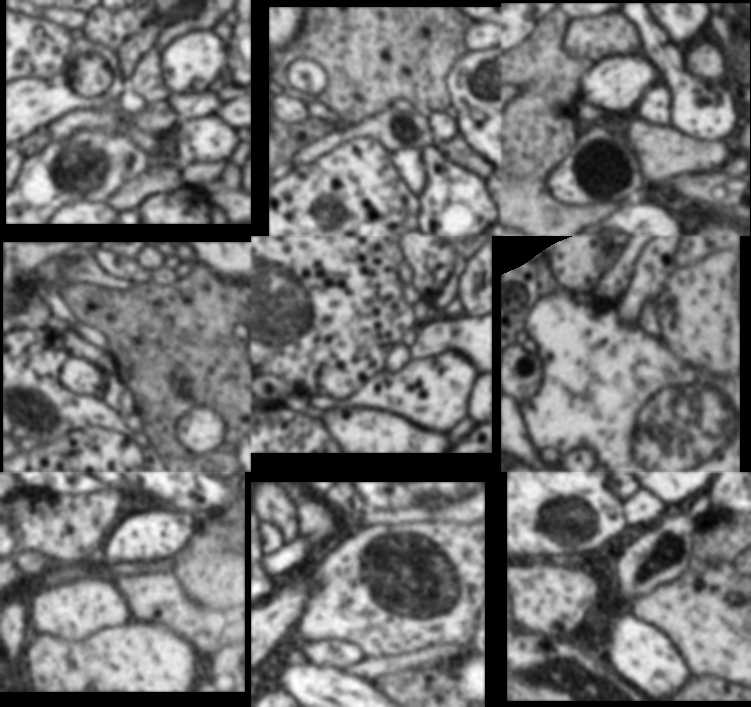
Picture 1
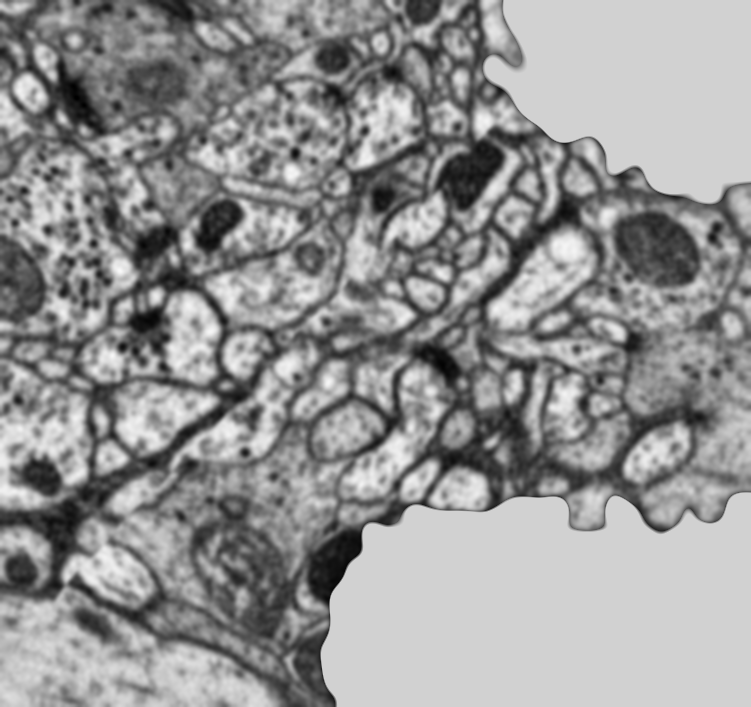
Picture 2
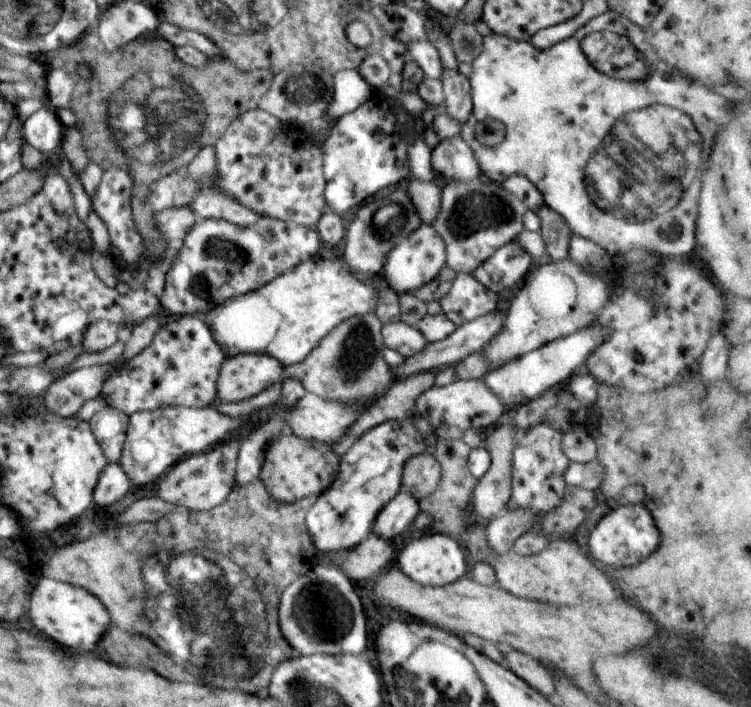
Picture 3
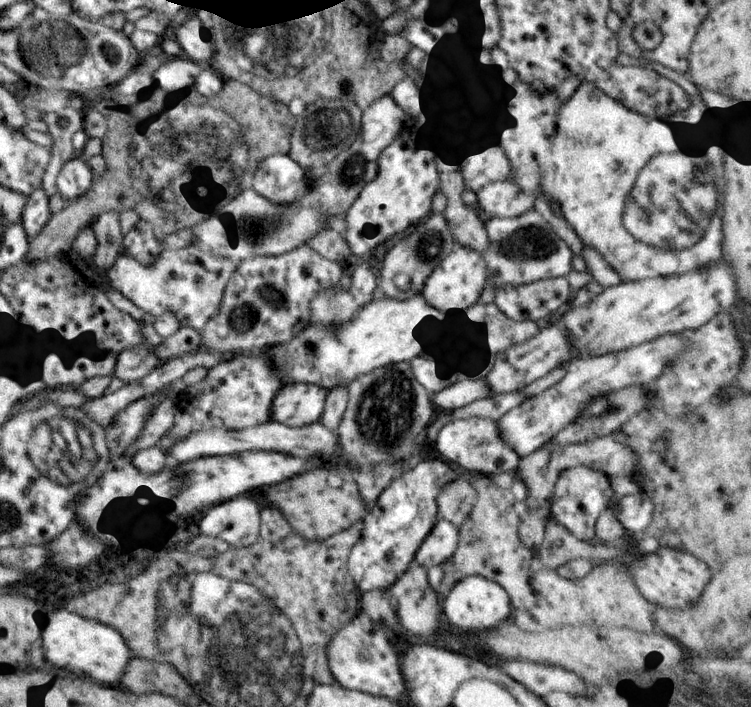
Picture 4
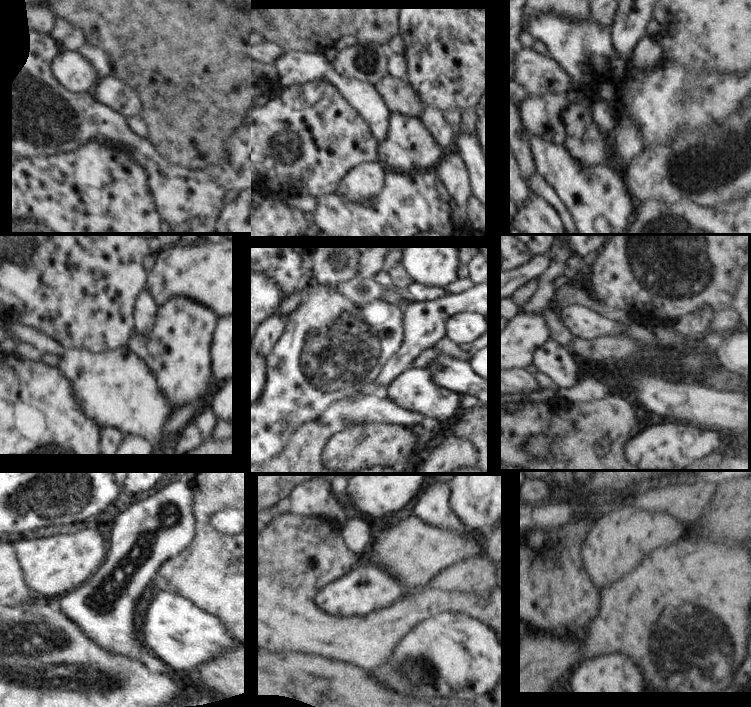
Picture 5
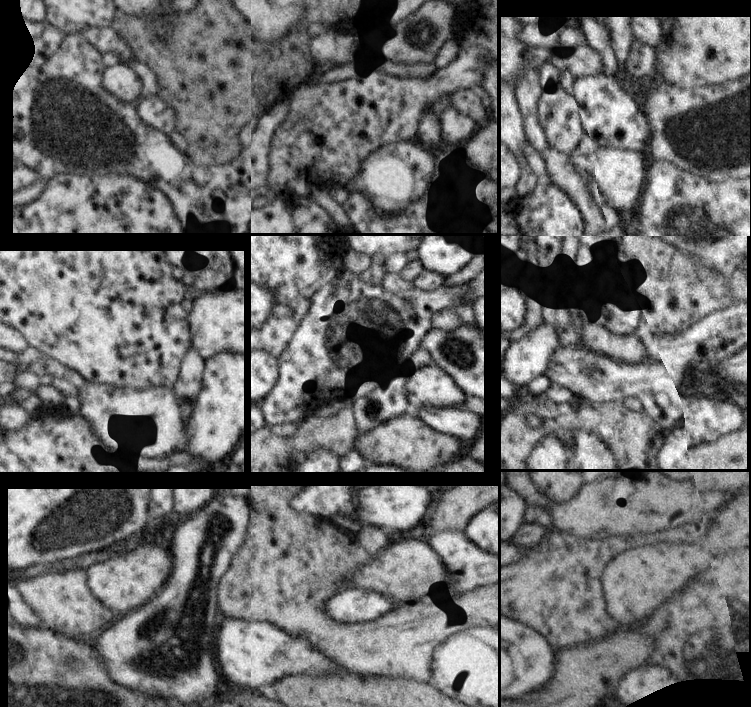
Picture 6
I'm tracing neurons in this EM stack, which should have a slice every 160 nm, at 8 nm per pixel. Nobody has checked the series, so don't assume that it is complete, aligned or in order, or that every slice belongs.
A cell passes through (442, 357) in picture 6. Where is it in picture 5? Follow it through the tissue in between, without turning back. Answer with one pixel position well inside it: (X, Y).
(453, 373)

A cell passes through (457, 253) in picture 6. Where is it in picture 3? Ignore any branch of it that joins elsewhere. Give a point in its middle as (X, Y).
(417, 261)

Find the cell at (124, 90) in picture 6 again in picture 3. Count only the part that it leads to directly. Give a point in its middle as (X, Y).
(44, 129)

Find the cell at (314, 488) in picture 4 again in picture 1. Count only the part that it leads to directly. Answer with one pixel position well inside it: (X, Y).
(598, 38)

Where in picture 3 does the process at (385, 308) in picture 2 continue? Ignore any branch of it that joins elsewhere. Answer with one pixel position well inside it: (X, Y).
(468, 339)

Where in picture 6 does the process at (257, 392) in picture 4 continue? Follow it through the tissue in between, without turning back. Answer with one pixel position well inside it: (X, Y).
(223, 412)

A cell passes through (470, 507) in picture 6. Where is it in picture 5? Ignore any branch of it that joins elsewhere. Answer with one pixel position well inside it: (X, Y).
(453, 453)

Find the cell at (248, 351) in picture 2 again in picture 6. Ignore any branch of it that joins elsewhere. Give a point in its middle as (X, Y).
(260, 371)

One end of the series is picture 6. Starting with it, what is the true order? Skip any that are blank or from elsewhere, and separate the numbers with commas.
6, 5, 1, 2, 3, 4

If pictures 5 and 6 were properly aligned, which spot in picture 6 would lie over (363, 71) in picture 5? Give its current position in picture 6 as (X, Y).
(397, 54)

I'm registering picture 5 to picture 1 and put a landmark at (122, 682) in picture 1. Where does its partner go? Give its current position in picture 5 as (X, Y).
(663, 598)

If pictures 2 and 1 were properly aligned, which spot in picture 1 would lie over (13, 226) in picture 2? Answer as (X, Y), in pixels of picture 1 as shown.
(280, 257)

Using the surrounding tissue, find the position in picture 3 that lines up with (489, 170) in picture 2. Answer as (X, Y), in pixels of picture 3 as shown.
(483, 223)

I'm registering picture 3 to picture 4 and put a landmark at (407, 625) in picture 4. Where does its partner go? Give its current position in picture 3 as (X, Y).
(364, 587)

